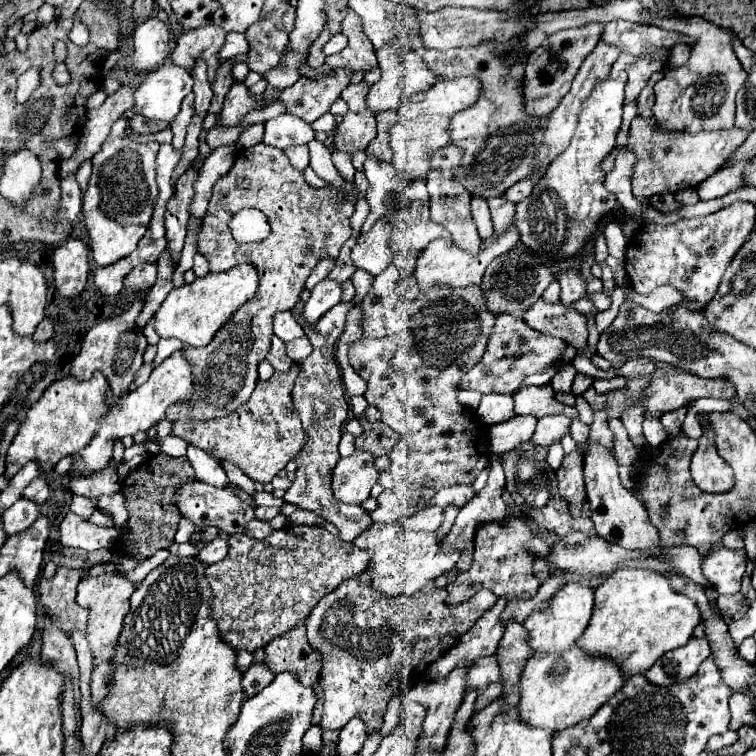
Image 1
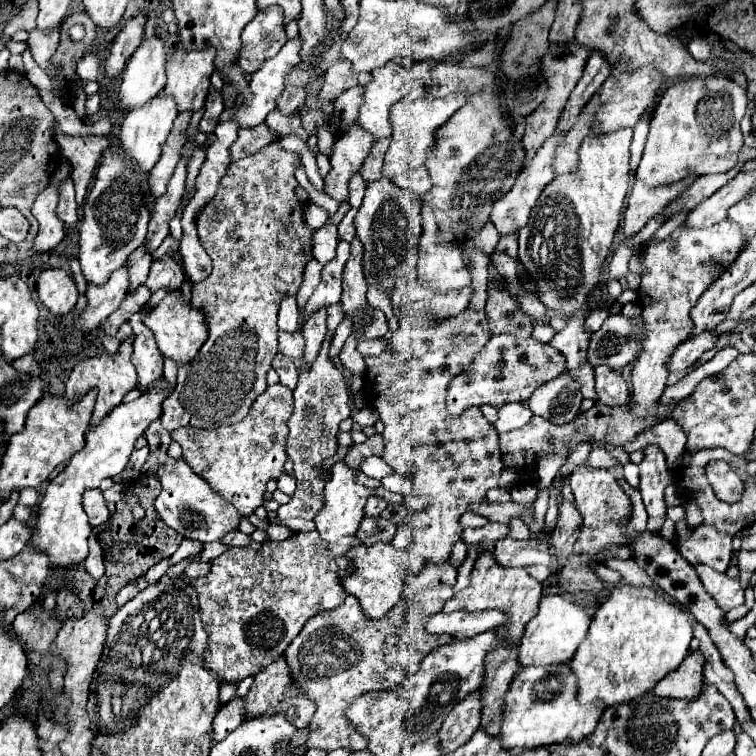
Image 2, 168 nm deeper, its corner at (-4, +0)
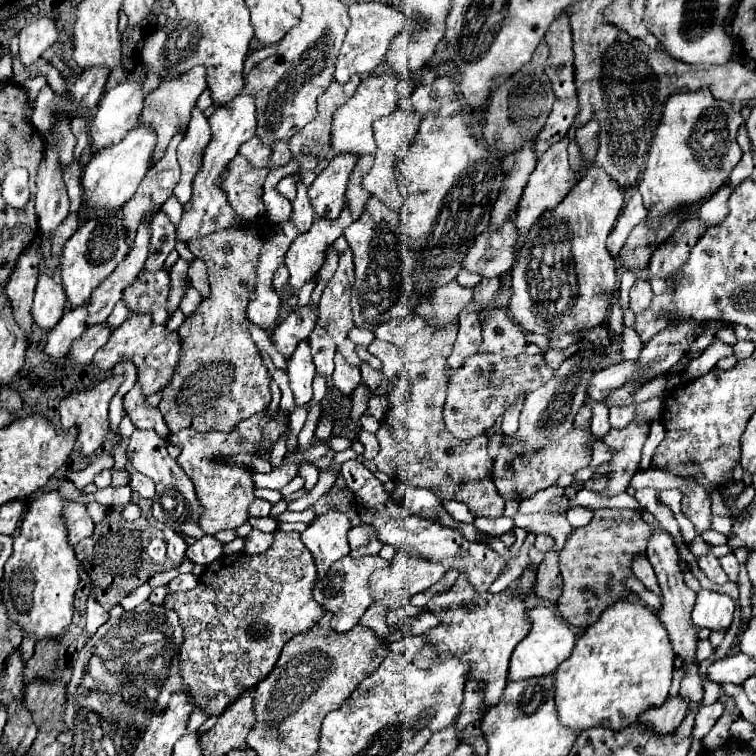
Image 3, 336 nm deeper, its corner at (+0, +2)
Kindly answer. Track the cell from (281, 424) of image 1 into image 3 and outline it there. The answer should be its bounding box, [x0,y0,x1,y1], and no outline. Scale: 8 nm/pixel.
[168,411,268,535]

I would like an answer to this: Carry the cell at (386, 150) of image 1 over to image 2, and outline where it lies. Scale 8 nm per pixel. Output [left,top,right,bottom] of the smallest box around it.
[360,139,388,183]

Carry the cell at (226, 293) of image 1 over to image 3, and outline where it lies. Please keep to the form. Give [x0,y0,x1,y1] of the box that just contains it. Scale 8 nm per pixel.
[94,313,182,395]

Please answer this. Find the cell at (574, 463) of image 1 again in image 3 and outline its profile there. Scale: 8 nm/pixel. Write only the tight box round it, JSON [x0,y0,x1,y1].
[534,549,562,603]

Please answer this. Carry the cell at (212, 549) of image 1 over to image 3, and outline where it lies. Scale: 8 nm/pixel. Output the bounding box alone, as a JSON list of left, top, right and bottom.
[168,573,198,591]

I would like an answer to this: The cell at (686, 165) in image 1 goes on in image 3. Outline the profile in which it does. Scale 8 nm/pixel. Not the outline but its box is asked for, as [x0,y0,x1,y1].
[608,191,648,255]

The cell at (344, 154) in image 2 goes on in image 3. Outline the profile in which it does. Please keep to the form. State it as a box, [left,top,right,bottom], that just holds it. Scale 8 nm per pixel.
[308,153,358,219]

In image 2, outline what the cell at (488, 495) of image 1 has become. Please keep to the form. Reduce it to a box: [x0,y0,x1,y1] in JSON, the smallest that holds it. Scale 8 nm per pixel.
[510,521,532,539]

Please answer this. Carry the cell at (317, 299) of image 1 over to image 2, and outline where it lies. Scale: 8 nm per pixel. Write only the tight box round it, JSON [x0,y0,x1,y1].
[298,309,326,369]

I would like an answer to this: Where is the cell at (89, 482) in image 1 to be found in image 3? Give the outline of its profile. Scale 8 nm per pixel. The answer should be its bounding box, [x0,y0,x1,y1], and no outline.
[64,501,94,545]

